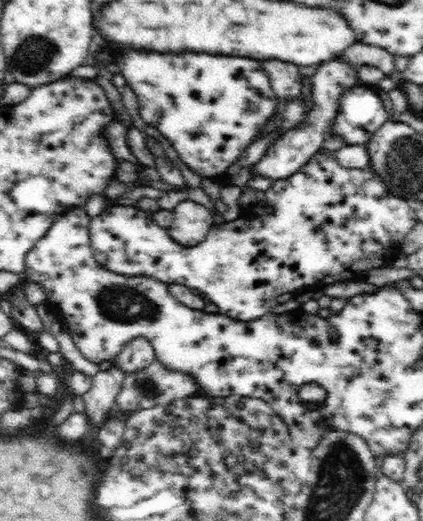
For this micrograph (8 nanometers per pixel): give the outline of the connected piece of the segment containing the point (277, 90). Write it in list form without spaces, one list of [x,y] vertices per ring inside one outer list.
[[[269,59],[261,61],[261,67],[267,71],[271,89],[279,100],[289,102],[301,96],[304,77],[299,73],[299,65]]]

